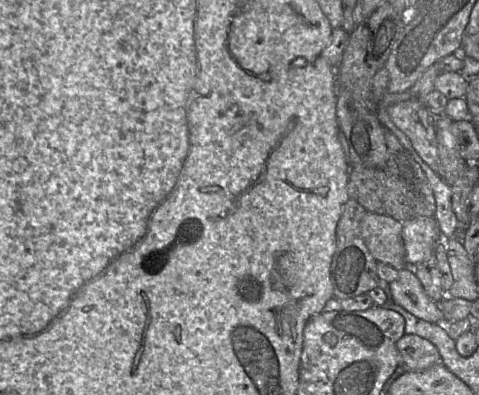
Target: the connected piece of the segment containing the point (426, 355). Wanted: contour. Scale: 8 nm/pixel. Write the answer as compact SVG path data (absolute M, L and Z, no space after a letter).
M404 334L396 347L403 372L421 372L443 363L436 346L418 335Z

